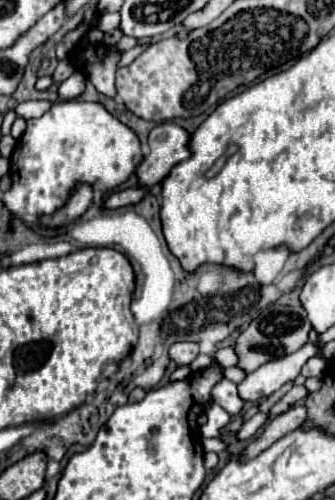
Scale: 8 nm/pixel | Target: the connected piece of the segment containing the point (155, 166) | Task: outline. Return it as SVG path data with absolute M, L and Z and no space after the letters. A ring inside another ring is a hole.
M173 122L155 126L149 134L149 140L151 152L137 166L137 180L143 188L159 184L175 164L189 158L189 134Z

